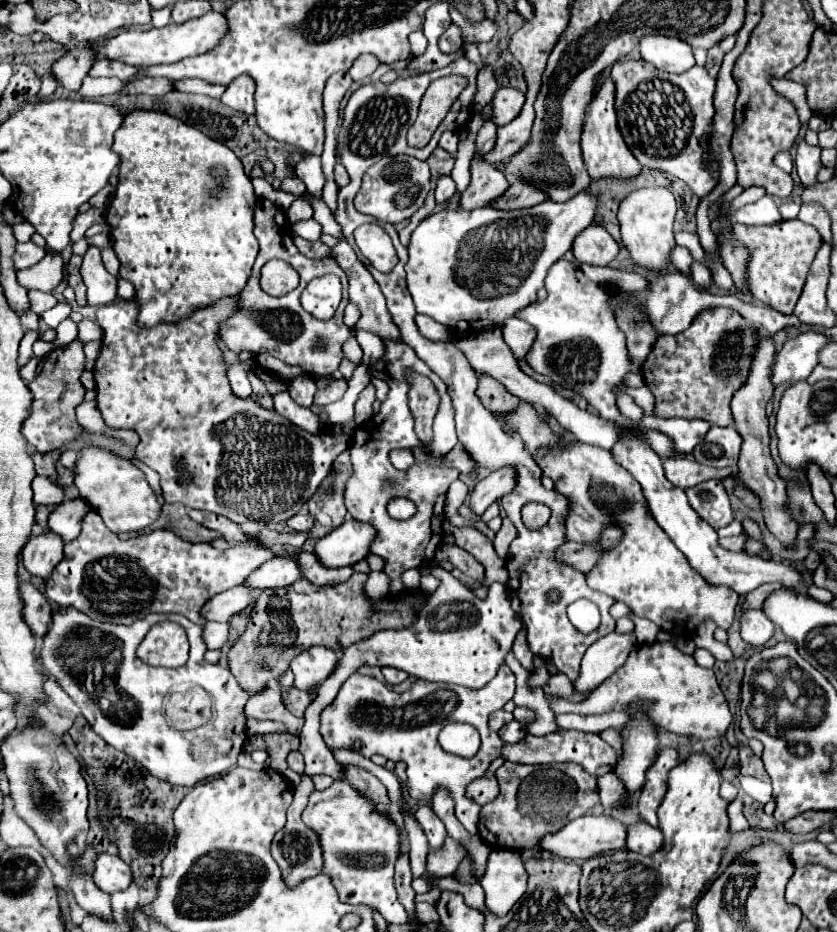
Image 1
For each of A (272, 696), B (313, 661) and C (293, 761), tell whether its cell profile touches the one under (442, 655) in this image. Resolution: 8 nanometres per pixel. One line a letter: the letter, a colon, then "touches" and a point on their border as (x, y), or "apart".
A: touches (302, 727)
B: touches (331, 670)
C: touches (303, 760)

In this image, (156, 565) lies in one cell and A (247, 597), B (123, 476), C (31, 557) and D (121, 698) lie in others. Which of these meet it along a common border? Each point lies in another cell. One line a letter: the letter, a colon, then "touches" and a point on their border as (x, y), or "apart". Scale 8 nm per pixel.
A: touches (215, 596)
B: touches (103, 522)
C: touches (58, 563)
D: touches (132, 621)

